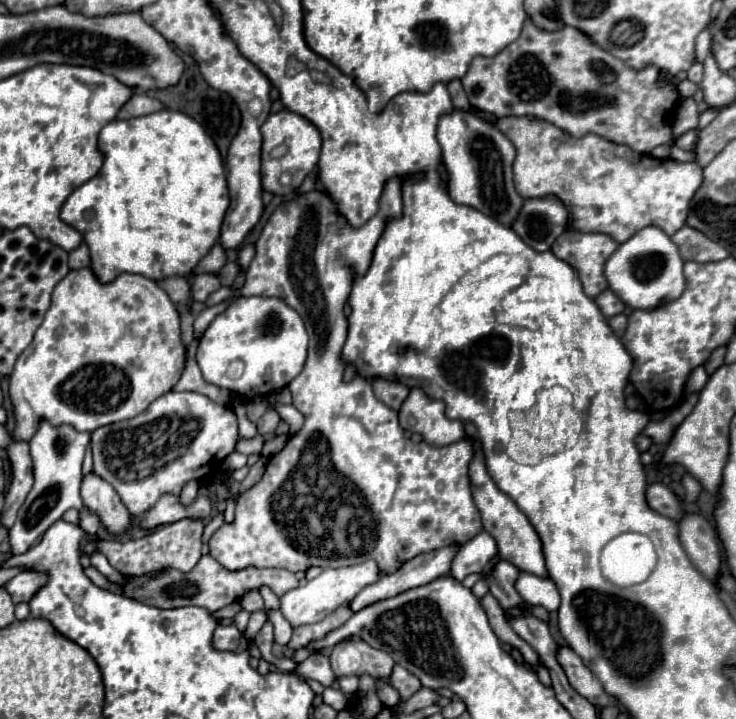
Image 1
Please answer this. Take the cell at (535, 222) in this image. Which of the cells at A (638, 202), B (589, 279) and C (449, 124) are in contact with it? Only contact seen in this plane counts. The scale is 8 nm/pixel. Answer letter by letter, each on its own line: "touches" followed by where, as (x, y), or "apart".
A: touches (559, 200)
B: touches (556, 238)
C: touches (519, 214)

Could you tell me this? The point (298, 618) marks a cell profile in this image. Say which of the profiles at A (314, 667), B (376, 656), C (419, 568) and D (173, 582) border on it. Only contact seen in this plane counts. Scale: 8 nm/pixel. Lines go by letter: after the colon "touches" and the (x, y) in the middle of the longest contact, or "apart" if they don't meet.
A: apart
B: apart
C: touches (363, 588)
D: touches (290, 590)

